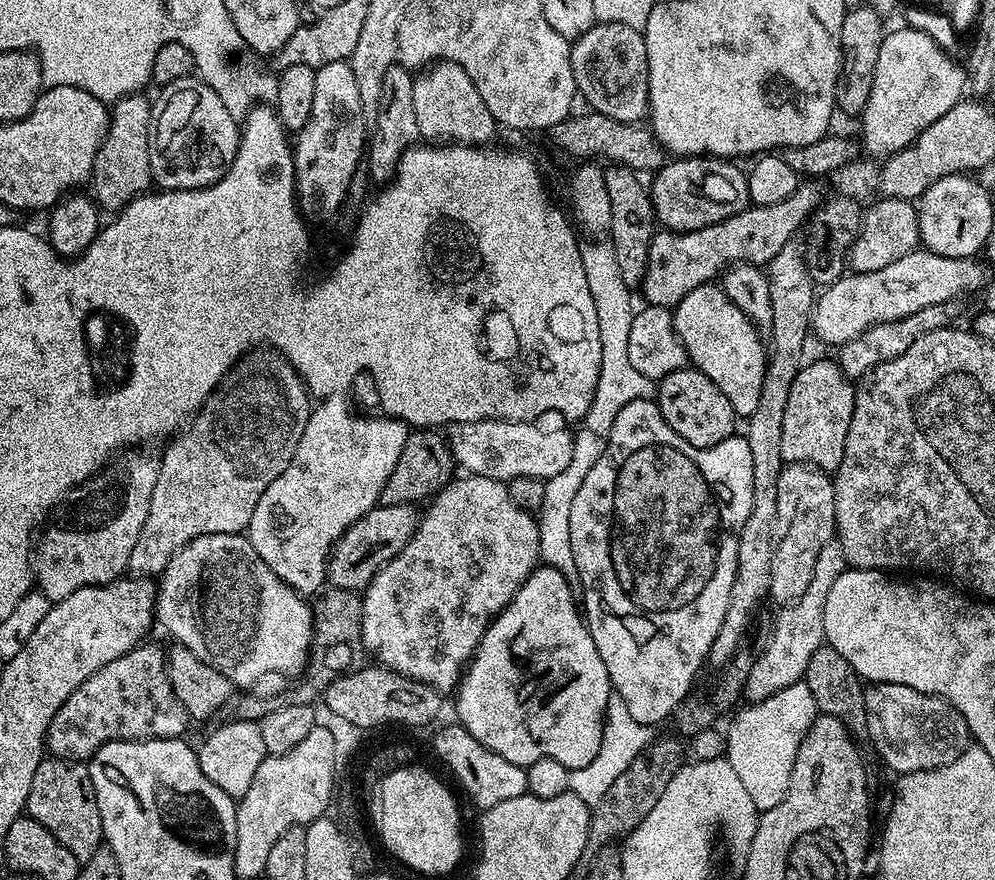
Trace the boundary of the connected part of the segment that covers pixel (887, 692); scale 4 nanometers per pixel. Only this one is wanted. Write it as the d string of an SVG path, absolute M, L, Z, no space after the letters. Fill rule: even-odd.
M901 683L876 684L864 689L868 735L886 767L897 775L941 768L957 761L970 746L972 735L962 714L944 699L922 694Z

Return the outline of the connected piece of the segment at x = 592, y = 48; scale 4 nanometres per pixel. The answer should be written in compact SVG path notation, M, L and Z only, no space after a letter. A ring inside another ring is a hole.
M595 23L571 45L576 91L591 111L634 124L649 115L648 59L643 35L622 24Z

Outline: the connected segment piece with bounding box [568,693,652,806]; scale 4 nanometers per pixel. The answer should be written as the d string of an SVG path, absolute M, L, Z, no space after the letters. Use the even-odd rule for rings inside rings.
M612 693L607 702L602 745L599 746L594 761L588 763L586 767L570 770L569 791L573 792L576 797L582 798L589 806L595 806L601 800L602 795L613 786L615 779L630 766L630 762L648 746L652 738L649 732L651 731L647 725L634 720L622 698Z

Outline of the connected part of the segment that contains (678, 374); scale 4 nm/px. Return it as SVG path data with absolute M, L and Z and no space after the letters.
M691 366L674 370L674 374L659 381L654 399L659 404L660 413L666 418L668 425L678 434L682 434L682 438L686 438L690 446L714 446L727 436L733 435L735 428L732 427L738 423L736 411L730 406L730 398L726 398L726 394L714 382L710 382L706 374Z

